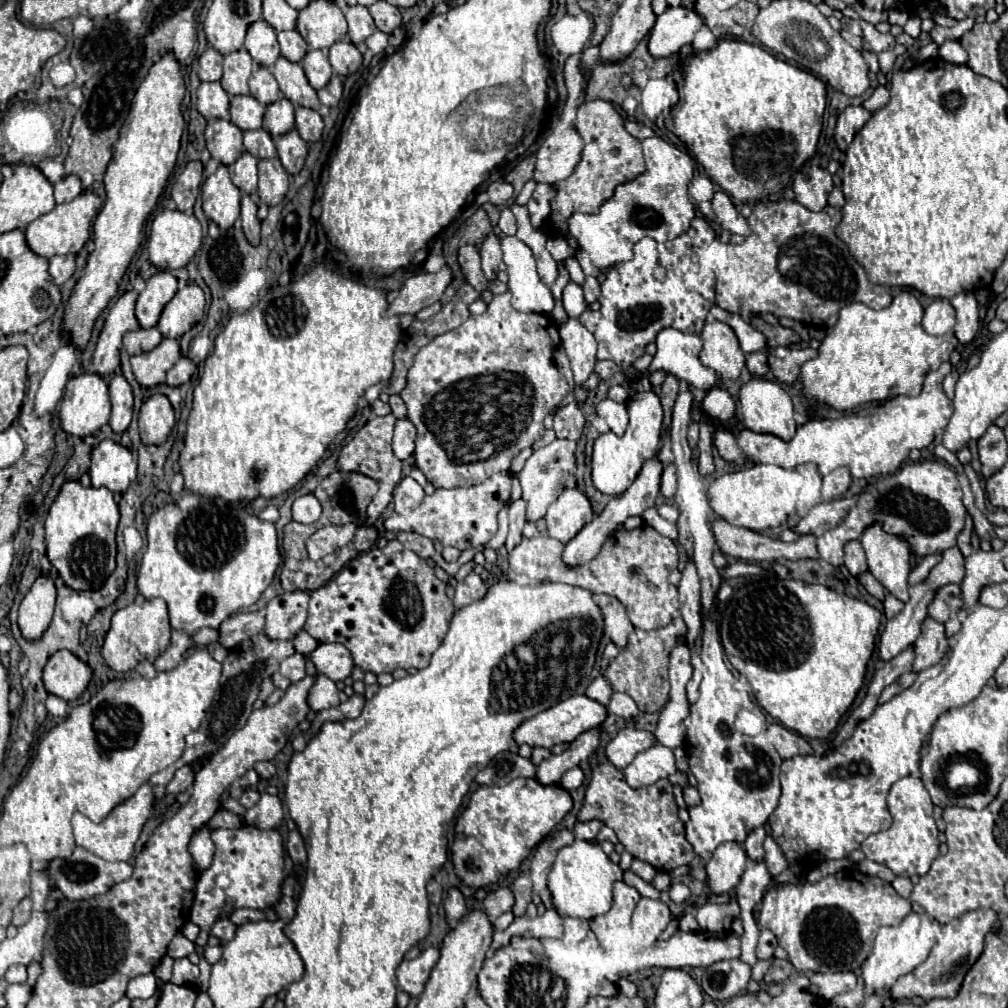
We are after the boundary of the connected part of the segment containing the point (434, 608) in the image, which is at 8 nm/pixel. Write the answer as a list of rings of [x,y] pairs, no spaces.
[[[398,540],[388,542],[384,548],[372,548],[344,566],[328,584],[310,594],[306,632],[318,642],[344,644],[364,672],[394,672],[396,668],[424,668],[430,662],[432,652],[442,644],[450,620],[454,616],[454,604],[446,596],[446,584],[434,576],[434,570],[412,550],[404,548]]]

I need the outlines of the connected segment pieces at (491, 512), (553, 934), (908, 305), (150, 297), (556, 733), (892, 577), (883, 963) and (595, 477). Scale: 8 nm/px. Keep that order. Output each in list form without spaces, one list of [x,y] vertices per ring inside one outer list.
[[[506,472],[494,474],[488,480],[484,480],[478,486],[470,488],[450,488],[450,490],[436,490],[432,496],[426,496],[424,502],[404,514],[404,520],[414,528],[414,532],[438,540],[442,546],[454,546],[458,550],[474,548],[488,544],[490,538],[496,534],[496,514],[504,506],[504,502],[510,498],[512,478]]]
[[[550,908],[542,916],[534,916],[534,918],[520,916],[506,930],[494,932],[492,948],[498,950],[498,948],[506,946],[512,936],[526,936],[526,938],[546,940],[546,938],[562,938],[562,934],[564,934],[562,918],[554,908]]]
[[[906,290],[896,294],[892,304],[882,310],[872,310],[866,304],[850,304],[842,308],[838,324],[820,342],[818,358],[808,360],[800,368],[806,398],[816,398],[820,402],[830,404],[836,410],[852,410],[860,404],[868,404],[874,400],[886,400],[898,394],[918,396],[922,392],[926,374],[932,370],[938,370],[938,366],[946,358],[950,358],[952,350],[958,346],[954,332],[948,332],[944,336],[930,336],[928,332],[924,332],[922,316],[924,316],[924,306],[914,294]]]
[[[158,272],[140,292],[136,300],[136,318],[142,328],[154,328],[158,324],[162,308],[172,300],[178,290],[178,282],[170,272]]]
[[[570,696],[568,700],[564,702],[558,702],[556,706],[524,720],[518,730],[514,732],[514,740],[518,744],[528,744],[532,748],[536,746],[542,746],[542,748],[552,748],[554,744],[564,744],[564,742],[572,742],[576,740],[582,732],[588,732],[588,730],[594,730],[598,726],[602,726],[602,722],[606,720],[608,716],[608,710],[604,704],[588,698],[588,696]]]
[[[880,524],[870,526],[860,538],[870,572],[882,586],[898,600],[908,602],[908,574],[910,574],[910,548],[904,540],[890,536]]]
[[[910,912],[898,926],[894,926],[894,928],[886,926],[886,928],[878,930],[874,950],[868,956],[868,960],[862,964],[862,978],[864,978],[866,994],[888,990],[896,982],[898,976],[912,972],[916,966],[920,966],[928,958],[932,944],[936,944],[936,936],[932,932],[932,922],[934,920],[926,912],[924,914]]]
[[[636,392],[628,402],[630,424],[626,434],[620,438],[616,434],[602,434],[594,442],[592,452],[592,484],[598,492],[608,496],[620,496],[628,490],[628,484],[636,480],[642,464],[648,458],[654,458],[660,448],[662,432],[662,406],[654,392]]]

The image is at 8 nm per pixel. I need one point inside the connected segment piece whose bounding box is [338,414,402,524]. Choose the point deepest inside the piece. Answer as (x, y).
(370, 453)

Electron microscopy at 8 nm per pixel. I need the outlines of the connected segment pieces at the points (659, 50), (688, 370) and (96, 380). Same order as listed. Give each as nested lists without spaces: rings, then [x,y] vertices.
[[[686,6],[666,8],[666,12],[656,18],[656,24],[650,32],[650,54],[656,58],[668,58],[676,54],[684,44],[692,42],[702,24],[704,20]]]
[[[664,328],[656,338],[656,346],[658,352],[650,364],[650,372],[664,370],[698,390],[710,390],[716,384],[716,372],[702,366],[698,360],[702,350],[698,334],[684,334],[674,328]]]
[[[80,374],[68,380],[60,404],[62,430],[84,438],[110,420],[108,386],[98,374]]]

